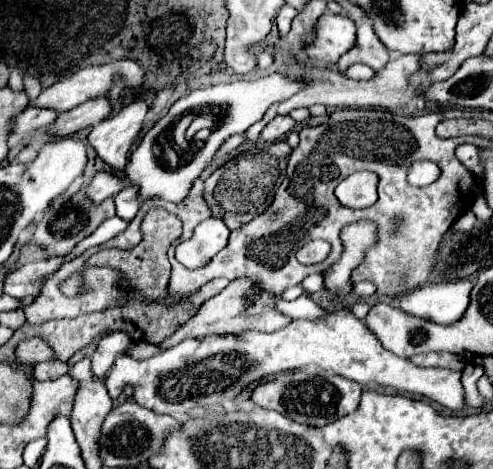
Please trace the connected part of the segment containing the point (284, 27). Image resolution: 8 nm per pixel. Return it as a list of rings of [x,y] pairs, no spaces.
[[[283,6],[283,10],[279,12],[279,16],[276,17],[276,24],[278,27],[280,37],[287,35],[291,28],[291,22],[293,22],[293,16],[295,10],[291,10],[291,6]]]

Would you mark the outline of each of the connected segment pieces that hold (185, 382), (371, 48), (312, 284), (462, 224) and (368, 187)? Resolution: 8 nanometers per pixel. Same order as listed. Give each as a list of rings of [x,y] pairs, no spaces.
[[[341,308],[333,314],[327,314],[317,321],[298,321],[296,319],[292,321],[288,326],[272,333],[246,331],[229,334],[223,338],[215,338],[215,336],[203,338],[203,340],[189,338],[189,340],[183,340],[181,344],[173,346],[171,350],[165,350],[165,352],[151,356],[149,360],[133,360],[129,356],[117,356],[113,368],[109,370],[109,376],[105,378],[105,386],[109,390],[109,396],[117,398],[117,396],[121,396],[123,386],[131,384],[135,388],[133,398],[143,408],[155,410],[157,414],[189,414],[195,410],[205,410],[209,406],[215,406],[225,398],[233,400],[247,386],[251,386],[253,382],[257,382],[261,378],[275,380],[287,372],[299,372],[299,370],[307,372],[307,374],[327,371],[343,376],[343,378],[349,378],[353,382],[359,382],[359,384],[375,382],[381,386],[393,386],[393,388],[403,390],[403,392],[421,394],[421,396],[431,398],[431,400],[435,400],[441,406],[447,406],[451,410],[461,410],[465,406],[461,372],[449,370],[449,368],[421,368],[421,366],[415,366],[407,358],[399,358],[399,356],[383,350],[383,346],[379,346],[379,340],[375,338],[375,334],[371,334],[371,330],[359,318],[355,318],[347,308]]]
[[[361,22],[361,24],[357,24],[357,44],[355,44],[355,48],[345,52],[337,60],[335,68],[337,68],[337,72],[345,74],[345,70],[353,62],[361,62],[361,64],[371,66],[373,70],[381,70],[381,68],[385,68],[387,60],[389,60],[387,48],[379,42],[373,28],[367,22]]]
[[[309,274],[301,284],[303,284],[303,290],[305,290],[307,294],[313,294],[313,292],[321,290],[321,286],[323,286],[323,276],[321,276],[321,274]]]
[[[467,210],[465,214],[461,214],[461,216],[457,218],[457,222],[453,224],[453,228],[455,228],[457,232],[467,232],[467,230],[471,230],[471,228],[475,226],[475,222],[477,222],[477,218],[475,218],[473,210]]]
[[[355,172],[355,174],[345,178],[335,188],[335,196],[347,208],[353,208],[353,210],[355,208],[363,209],[377,201],[378,182],[379,179],[376,174],[371,174],[371,172]]]

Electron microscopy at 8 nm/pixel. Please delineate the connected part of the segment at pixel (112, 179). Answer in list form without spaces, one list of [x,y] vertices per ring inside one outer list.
[[[97,172],[95,178],[91,180],[91,184],[87,186],[85,194],[87,194],[87,200],[99,204],[105,198],[111,198],[113,194],[117,194],[121,188],[123,188],[123,180],[121,178],[117,178],[111,172]]]

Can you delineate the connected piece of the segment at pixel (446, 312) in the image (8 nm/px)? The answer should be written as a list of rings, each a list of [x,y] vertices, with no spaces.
[[[471,280],[431,284],[431,286],[423,286],[403,294],[399,308],[407,314],[413,314],[437,324],[451,324],[461,320],[461,316],[469,308],[471,290],[473,290]]]

